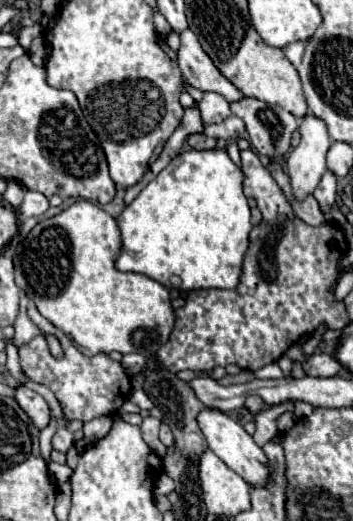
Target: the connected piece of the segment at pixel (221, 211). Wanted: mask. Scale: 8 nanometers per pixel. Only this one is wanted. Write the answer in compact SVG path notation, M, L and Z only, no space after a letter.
M211 149L211 151L185 151L181 155L177 155L169 167L165 167L153 181L147 183L147 187L133 199L133 203L129 203L123 213L119 215L119 231L121 231L121 253L115 259L115 267L119 271L133 271L133 273L141 273L147 275L155 281L159 281L165 287L169 285L169 277L177 275L181 277L181 289L183 291L193 291L193 289L235 289L241 277L241 263L243 263L243 255L247 251L249 245L249 231L251 231L251 215L249 215L249 205L247 205L247 197L243 195L243 171L229 159L225 149Z

